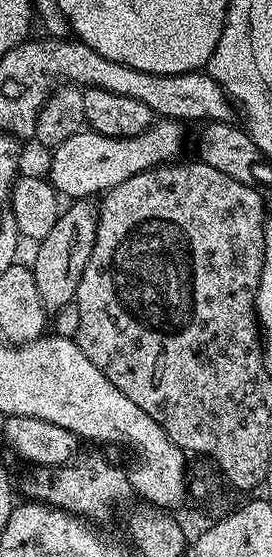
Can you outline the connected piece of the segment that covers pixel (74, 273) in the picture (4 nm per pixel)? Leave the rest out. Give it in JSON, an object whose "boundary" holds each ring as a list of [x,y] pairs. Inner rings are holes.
{"boundary":[[[75,200],[60,213],[57,224],[49,236],[42,238],[34,247],[35,262],[31,266],[33,276],[37,280],[37,296],[41,296],[41,304],[54,312],[65,308],[65,304],[75,301],[77,284],[81,284],[81,276],[85,276],[85,264],[89,264],[89,256],[93,256],[93,244],[97,236],[97,210],[87,200]]]}

